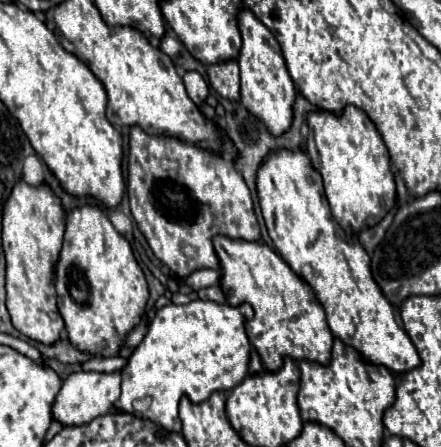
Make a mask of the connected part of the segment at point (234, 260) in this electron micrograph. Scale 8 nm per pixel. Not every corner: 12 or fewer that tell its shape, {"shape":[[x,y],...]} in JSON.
{"shape":[[214,236],[264,368],[328,360],[316,294],[264,242]]}

